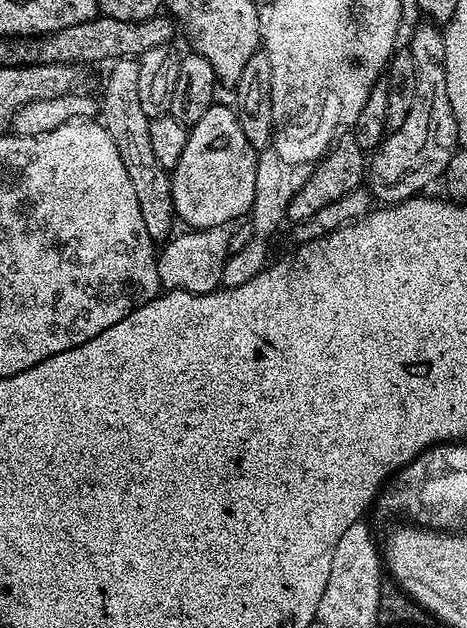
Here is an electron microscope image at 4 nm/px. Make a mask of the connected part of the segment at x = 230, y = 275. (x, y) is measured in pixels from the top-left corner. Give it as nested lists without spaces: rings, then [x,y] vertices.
[[[264,150],[259,153],[256,162],[256,181],[254,182],[256,197],[250,213],[250,221],[252,220],[252,228],[256,231],[256,237],[241,252],[233,251],[227,257],[220,280],[223,287],[237,288],[246,282],[250,282],[250,278],[254,278],[259,272],[265,271],[269,256],[268,244],[264,239],[271,232],[278,231],[280,223],[285,223],[288,215],[288,204],[294,198],[294,194],[298,194],[298,190],[302,190],[302,186],[307,182],[312,169],[312,164],[284,164],[275,150]]]

